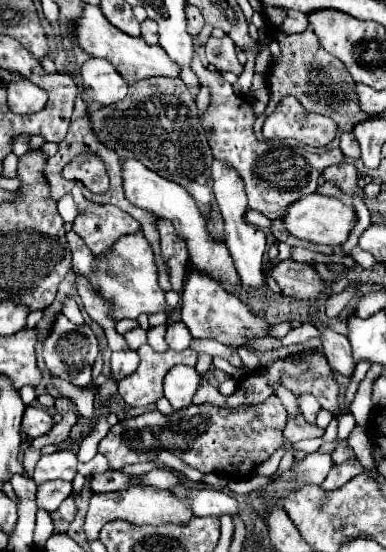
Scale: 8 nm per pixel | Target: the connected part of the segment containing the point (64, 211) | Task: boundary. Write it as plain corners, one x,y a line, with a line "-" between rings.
65,195
65,197
59,201
59,213
63,215
63,221
65,221
65,223
73,223
73,219
77,217
79,211
77,211
71,195

